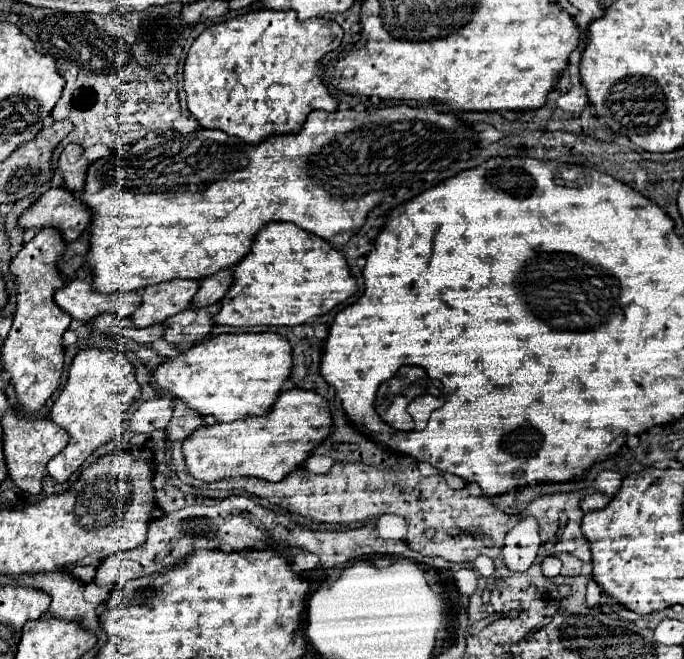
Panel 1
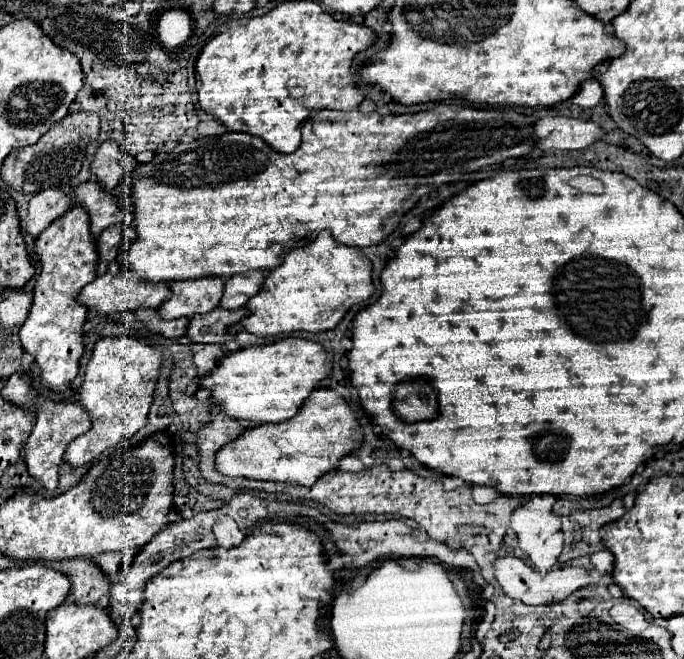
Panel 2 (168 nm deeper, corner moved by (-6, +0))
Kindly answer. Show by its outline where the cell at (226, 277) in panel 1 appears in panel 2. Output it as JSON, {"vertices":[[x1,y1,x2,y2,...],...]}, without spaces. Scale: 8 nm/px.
{"vertices":[[246,271,242,275,238,273,230,279,226,279,226,291,222,295,220,307,240,309,252,295,256,295,260,291,262,281,264,281,262,271]]}

